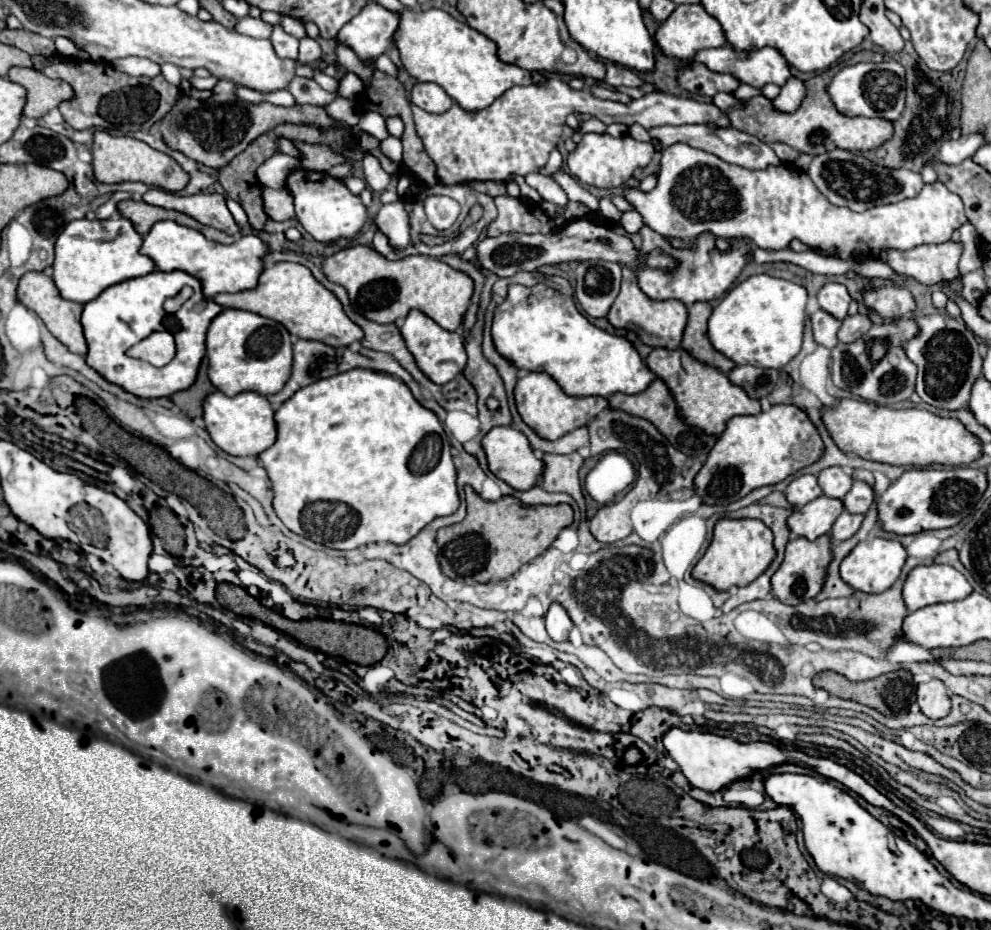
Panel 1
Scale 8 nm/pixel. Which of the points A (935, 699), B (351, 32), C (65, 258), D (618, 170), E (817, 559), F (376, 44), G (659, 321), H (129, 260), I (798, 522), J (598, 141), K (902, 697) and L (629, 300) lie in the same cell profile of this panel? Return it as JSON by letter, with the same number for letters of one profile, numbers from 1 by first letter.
{"A":1,"B":2,"C":3,"D":4,"E":5,"F":2,"G":6,"H":3,"I":7,"J":4,"K":8,"L":6}

